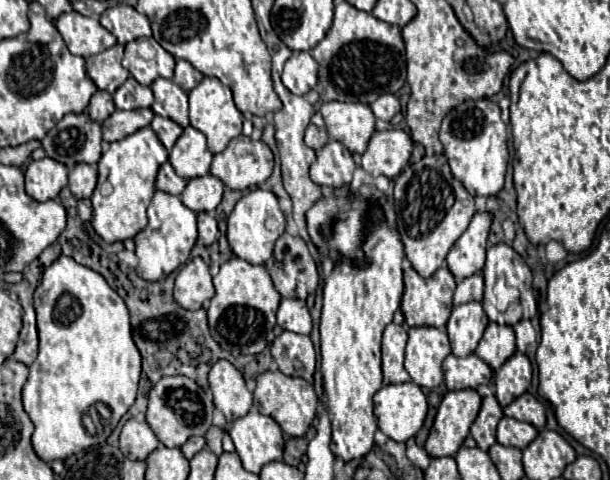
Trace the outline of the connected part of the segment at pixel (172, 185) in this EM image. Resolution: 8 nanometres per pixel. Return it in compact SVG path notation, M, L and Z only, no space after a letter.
M163 163L161 165L161 169L159 169L159 173L157 173L157 183L155 183L155 187L159 189L159 191L167 191L167 193L171 193L171 195L179 195L183 189L185 189L185 179L181 179L175 171L173 171L173 167L171 167L171 163Z

